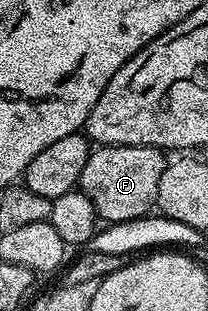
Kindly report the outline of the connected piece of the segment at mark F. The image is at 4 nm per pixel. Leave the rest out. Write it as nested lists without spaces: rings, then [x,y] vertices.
[[[98,146],[91,149],[84,172],[78,177],[78,186],[92,200],[103,223],[145,218],[155,205],[160,176],[164,175],[167,163],[167,155],[151,146]]]

